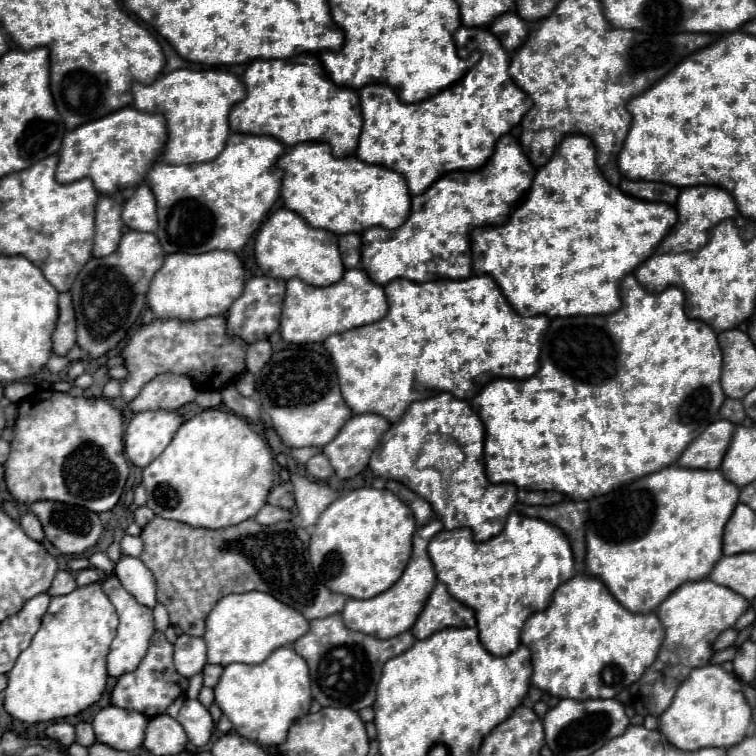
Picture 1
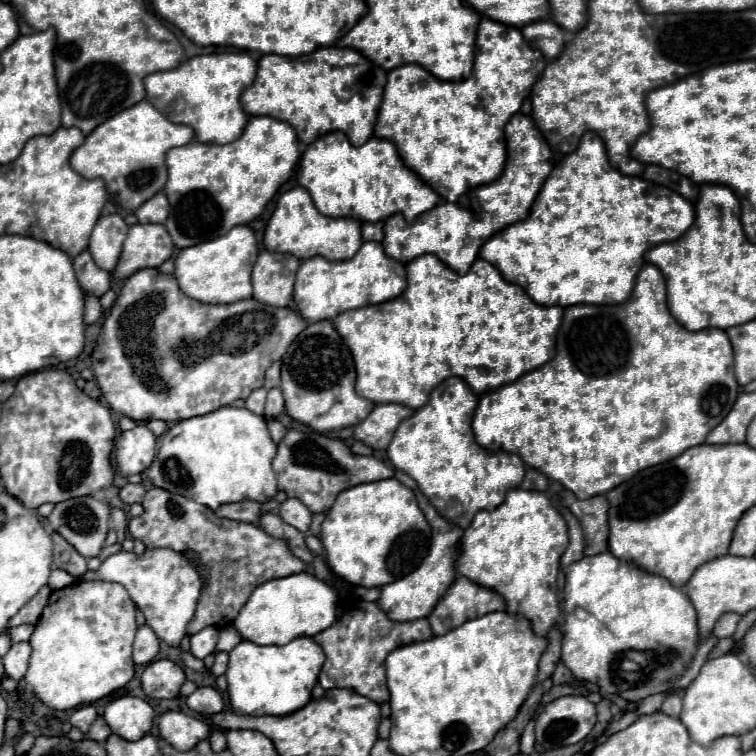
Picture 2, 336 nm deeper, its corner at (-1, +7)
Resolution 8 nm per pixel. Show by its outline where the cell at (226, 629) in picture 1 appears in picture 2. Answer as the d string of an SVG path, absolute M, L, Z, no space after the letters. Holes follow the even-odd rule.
M300 572L260 584L234 620L234 628L244 640L256 644L288 644L300 636L314 636L336 620L338 592L330 584L318 580L312 572Z

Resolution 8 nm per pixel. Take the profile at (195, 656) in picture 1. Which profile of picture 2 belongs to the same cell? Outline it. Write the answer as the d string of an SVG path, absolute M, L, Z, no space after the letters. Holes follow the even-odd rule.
M206 626L200 632L192 634L190 636L190 652L192 652L192 656L202 660L208 654L214 654L216 644L218 644L218 636L220 636L220 632L218 632L216 626Z

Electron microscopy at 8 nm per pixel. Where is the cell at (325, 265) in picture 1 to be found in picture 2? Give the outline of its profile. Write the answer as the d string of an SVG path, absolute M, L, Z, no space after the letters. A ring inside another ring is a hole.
M296 186L278 198L276 210L264 232L264 246L272 252L286 252L296 258L324 256L328 260L348 260L362 246L362 222L354 218L330 218L318 212L306 188Z

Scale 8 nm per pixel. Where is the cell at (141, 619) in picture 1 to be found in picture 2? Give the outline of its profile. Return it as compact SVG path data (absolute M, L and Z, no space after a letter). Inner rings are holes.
M142 626L136 632L134 640L134 662L136 664L150 664L160 650L160 640L152 632L150 626Z

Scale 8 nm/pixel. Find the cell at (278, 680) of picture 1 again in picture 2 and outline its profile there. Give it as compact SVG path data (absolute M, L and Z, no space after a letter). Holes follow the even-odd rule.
M308 636L296 638L286 646L260 646L250 640L242 640L230 652L230 664L226 670L230 704L234 712L248 716L292 714L310 702L322 664L322 648Z

